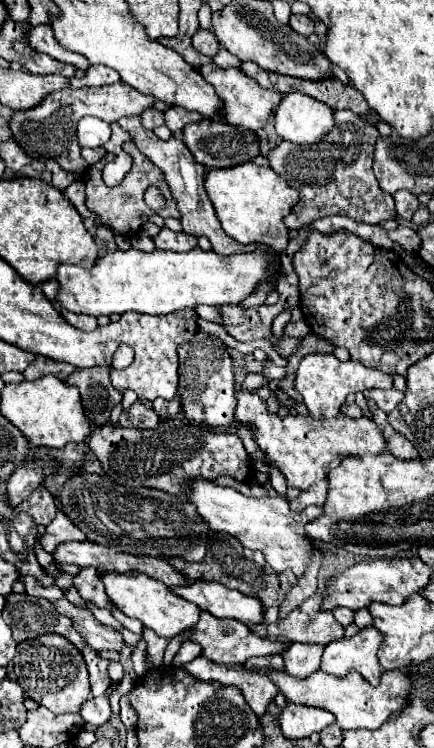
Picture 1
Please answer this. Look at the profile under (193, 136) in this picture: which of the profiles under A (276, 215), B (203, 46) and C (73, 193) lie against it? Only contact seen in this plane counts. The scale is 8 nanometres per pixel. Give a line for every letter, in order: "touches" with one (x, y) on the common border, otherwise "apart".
A: touches (228, 167)
B: apart
C: apart

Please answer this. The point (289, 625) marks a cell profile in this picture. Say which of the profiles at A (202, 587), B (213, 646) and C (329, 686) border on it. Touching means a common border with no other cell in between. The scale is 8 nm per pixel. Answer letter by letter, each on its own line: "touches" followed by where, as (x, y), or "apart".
A: touches (255, 623)
B: touches (259, 635)
C: apart

